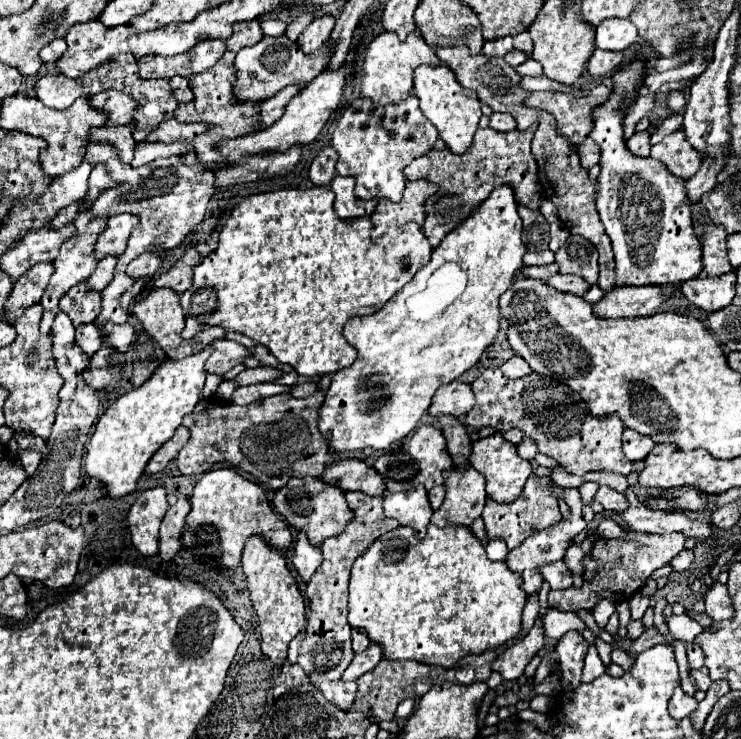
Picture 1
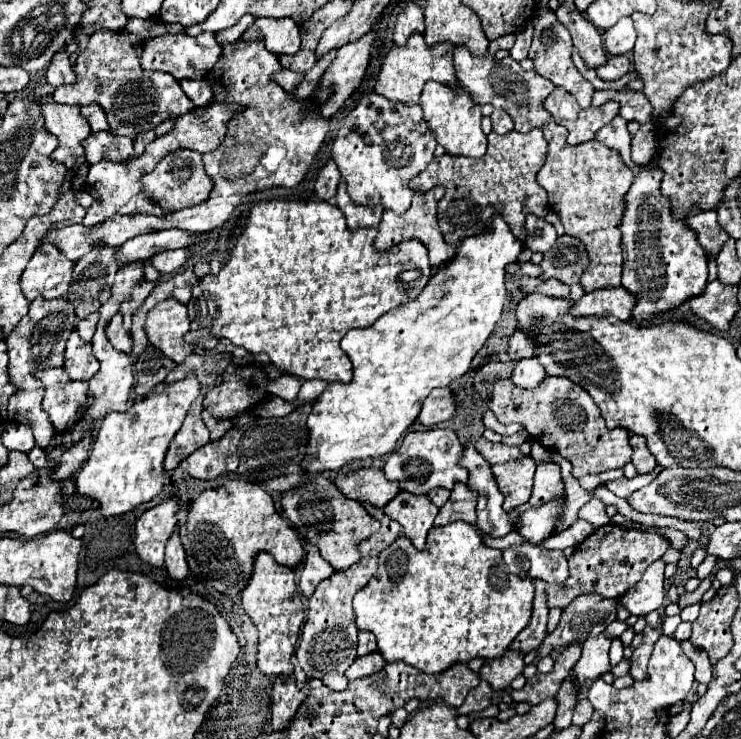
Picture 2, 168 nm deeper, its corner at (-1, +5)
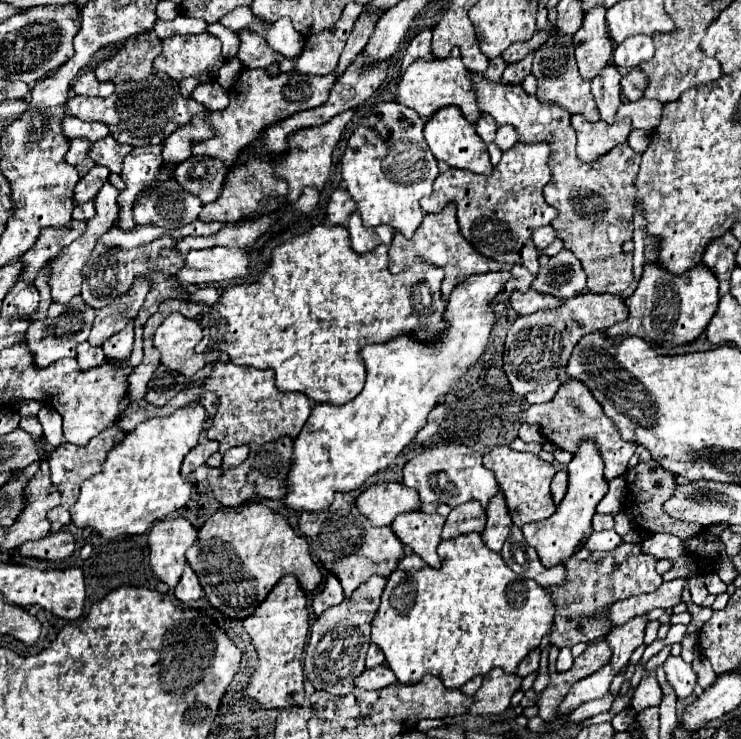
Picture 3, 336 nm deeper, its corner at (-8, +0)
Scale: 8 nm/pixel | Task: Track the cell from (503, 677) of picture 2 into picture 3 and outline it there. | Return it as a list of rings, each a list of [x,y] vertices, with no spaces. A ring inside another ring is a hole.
[[[494,668],[484,676],[480,690],[474,694],[474,706],[470,714],[500,714],[510,706],[512,694],[520,688],[520,676],[504,674],[500,668]]]

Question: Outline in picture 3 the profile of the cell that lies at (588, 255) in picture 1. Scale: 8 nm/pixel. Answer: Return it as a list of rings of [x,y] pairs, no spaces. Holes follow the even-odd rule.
[[[562,248],[556,256],[548,260],[546,266],[540,266],[532,288],[542,294],[550,294],[556,298],[572,298],[584,292],[586,276],[580,260],[566,248]]]

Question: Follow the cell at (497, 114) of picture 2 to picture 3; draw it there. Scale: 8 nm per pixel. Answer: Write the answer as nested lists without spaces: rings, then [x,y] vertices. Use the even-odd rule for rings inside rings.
[[[510,124],[498,128],[498,132],[496,132],[496,144],[500,146],[500,150],[512,148],[516,142],[518,142],[518,132],[516,132],[516,128],[512,128]]]

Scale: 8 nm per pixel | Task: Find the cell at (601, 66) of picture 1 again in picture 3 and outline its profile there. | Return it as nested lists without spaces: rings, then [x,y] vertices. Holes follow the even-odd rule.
[[[634,68],[634,70],[628,70],[624,76],[622,76],[622,94],[628,98],[628,100],[638,100],[642,98],[642,90],[646,88],[646,76],[640,68]]]

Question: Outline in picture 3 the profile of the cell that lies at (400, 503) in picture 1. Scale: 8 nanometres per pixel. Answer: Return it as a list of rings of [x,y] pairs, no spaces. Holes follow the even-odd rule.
[[[422,510],[402,512],[392,522],[392,530],[400,538],[400,542],[408,546],[412,552],[416,552],[426,564],[440,568],[436,546],[440,542],[444,522],[446,518],[440,514],[426,514]]]

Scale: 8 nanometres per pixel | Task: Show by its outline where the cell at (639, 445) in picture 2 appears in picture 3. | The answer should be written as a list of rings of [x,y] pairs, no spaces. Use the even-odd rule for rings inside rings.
[[[642,450],[640,452],[640,462],[636,464],[636,468],[632,472],[626,472],[626,482],[628,482],[628,502],[626,502],[626,508],[634,514],[634,520],[636,524],[642,528],[642,530],[648,530],[648,532],[668,532],[668,534],[674,534],[678,538],[688,538],[688,536],[694,536],[702,530],[702,526],[698,524],[688,524],[688,522],[680,522],[676,518],[670,518],[668,514],[662,512],[662,504],[664,500],[668,500],[676,488],[676,482],[674,482],[674,474],[672,472],[664,472],[664,468],[660,468],[650,456],[648,456],[648,450]]]

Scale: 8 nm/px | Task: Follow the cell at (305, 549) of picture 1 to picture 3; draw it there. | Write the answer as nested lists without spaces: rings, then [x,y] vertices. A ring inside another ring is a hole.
[[[326,576],[326,580],[322,582],[322,588],[318,592],[314,592],[314,600],[312,600],[312,610],[314,614],[322,614],[326,608],[340,604],[344,600],[340,582],[336,580],[336,576]]]

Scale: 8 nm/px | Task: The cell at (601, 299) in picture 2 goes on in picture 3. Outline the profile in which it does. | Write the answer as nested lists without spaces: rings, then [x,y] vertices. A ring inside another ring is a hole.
[[[580,294],[566,300],[554,310],[540,310],[536,314],[520,316],[506,336],[504,346],[504,372],[516,394],[524,396],[532,392],[538,384],[546,384],[564,374],[570,352],[576,342],[590,332],[608,330],[610,326],[624,322],[628,318],[628,308],[622,296],[612,294]],[[582,328],[582,330],[580,330]]]

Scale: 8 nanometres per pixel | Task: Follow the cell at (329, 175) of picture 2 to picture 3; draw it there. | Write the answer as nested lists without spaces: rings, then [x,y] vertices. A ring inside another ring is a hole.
[[[336,188],[330,202],[328,202],[328,220],[330,220],[330,224],[344,224],[354,210],[356,210],[356,204],[348,196],[348,192],[342,190],[342,188]]]

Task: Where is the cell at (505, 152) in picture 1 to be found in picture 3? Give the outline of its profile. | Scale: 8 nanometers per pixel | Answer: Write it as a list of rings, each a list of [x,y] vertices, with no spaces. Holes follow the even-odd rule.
[[[518,142],[516,146],[512,146],[510,150],[506,150],[502,154],[502,160],[494,166],[492,176],[480,176],[468,170],[458,170],[458,168],[450,168],[448,172],[440,174],[434,180],[434,190],[432,194],[424,196],[420,200],[420,206],[424,212],[438,212],[440,208],[444,208],[448,202],[456,202],[456,216],[458,216],[458,226],[460,232],[466,240],[490,240],[490,246],[476,246],[476,250],[496,262],[506,262],[506,264],[522,264],[526,266],[532,274],[538,272],[538,250],[532,244],[532,232],[534,228],[540,226],[548,226],[556,216],[556,208],[552,208],[550,204],[546,204],[542,188],[546,182],[550,182],[550,168],[548,168],[548,158],[550,158],[550,146],[544,142],[538,144],[524,144]]]

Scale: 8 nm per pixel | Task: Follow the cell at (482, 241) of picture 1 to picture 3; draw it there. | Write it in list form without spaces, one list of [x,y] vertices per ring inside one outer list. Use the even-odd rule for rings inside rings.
[[[486,272],[476,274],[458,284],[448,298],[442,320],[446,328],[436,332],[432,340],[418,340],[412,334],[400,334],[384,344],[366,344],[360,350],[360,356],[366,364],[366,386],[350,402],[342,406],[316,404],[310,418],[306,420],[300,436],[294,442],[294,466],[288,474],[288,496],[286,506],[292,510],[310,510],[320,512],[332,504],[334,492],[352,492],[360,488],[372,474],[388,468],[392,460],[414,440],[416,432],[424,428],[426,418],[438,400],[450,392],[460,378],[482,358],[488,346],[490,332],[494,328],[494,298],[502,290],[504,282],[510,278],[510,272]]]

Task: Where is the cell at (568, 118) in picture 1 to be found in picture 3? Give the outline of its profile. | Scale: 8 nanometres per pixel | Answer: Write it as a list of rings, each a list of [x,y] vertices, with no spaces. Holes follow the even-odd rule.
[[[572,114],[570,122],[578,136],[576,150],[578,150],[578,158],[582,162],[592,162],[592,160],[600,158],[602,154],[606,154],[610,148],[626,142],[626,138],[632,130],[632,124],[628,118],[614,122],[614,124],[608,124],[604,120],[598,120],[592,124],[592,122],[584,120],[584,116]]]

